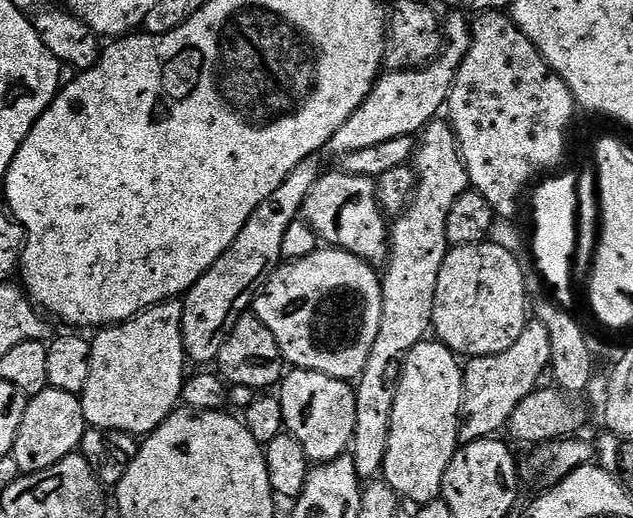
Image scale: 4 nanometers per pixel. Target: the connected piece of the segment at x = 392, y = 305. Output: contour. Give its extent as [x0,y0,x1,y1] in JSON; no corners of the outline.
[348,119,468,479]

